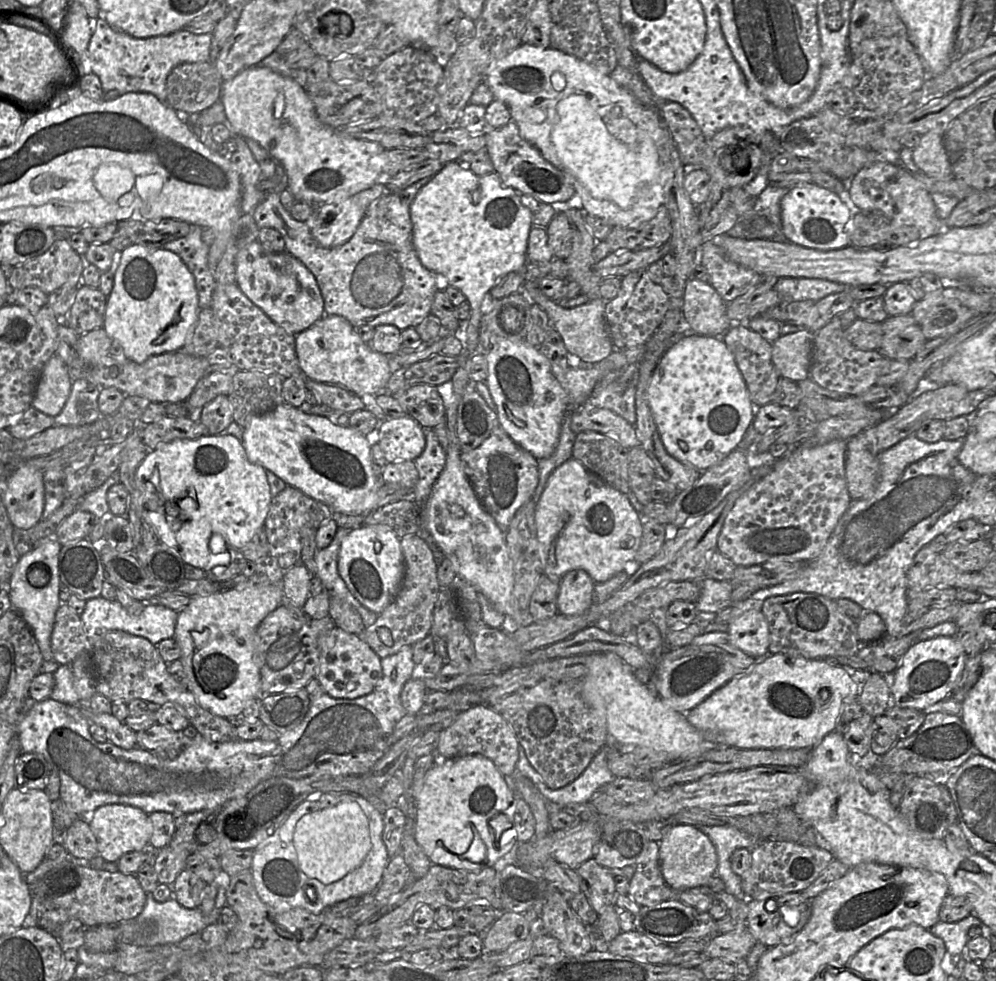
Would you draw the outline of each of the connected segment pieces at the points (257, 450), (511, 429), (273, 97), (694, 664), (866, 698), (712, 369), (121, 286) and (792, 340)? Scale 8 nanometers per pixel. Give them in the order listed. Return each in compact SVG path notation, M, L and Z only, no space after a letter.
M286 402L253 416L244 427L242 445L251 463L261 465L287 485L325 503L333 512L362 515L364 498L378 487L378 478L372 469L371 445L366 436L351 427L335 425L328 418L306 414Z
M499 340L485 357L488 364L485 383L496 405L499 427L537 460L551 456L569 405L567 394L553 375L549 361L525 340Z
M252 66L224 81L220 100L236 135L258 142L277 163L284 167L288 187L296 201L325 203L347 197L377 183L379 173L370 167L370 159L385 148L377 142L342 136L317 117L306 89L292 78L281 76L269 68Z
M727 632L703 633L686 646L666 650L658 664L653 666L657 696L674 710L687 713L757 661L733 646Z
M871 673L858 697L863 710L875 718L883 715L891 705L889 682L878 673Z
M693 332L671 344L661 356L648 385L648 404L666 451L700 473L739 447L755 416L755 407L743 376L722 338Z
M131 244L121 251L120 262L114 273L113 289L107 297L103 329L117 342L125 357L143 363L152 356L181 350L190 342L200 311L197 289L192 273L178 255L164 249L150 249Z
M800 329L772 343L772 362L780 377L799 382L809 377L814 333Z

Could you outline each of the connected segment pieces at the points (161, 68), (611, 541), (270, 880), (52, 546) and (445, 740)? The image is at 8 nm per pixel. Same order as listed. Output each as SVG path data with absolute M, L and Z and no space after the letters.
M103 18L96 19L96 26L89 41L88 71L96 74L104 93L117 90L120 94L142 92L153 94L166 103L166 80L171 70L182 63L208 62L212 34L193 34L185 29L168 35L135 38L112 28Z
M570 458L549 476L535 506L535 526L544 574L560 582L571 570L585 570L595 583L630 570L640 546L643 518L621 493Z
M328 792L304 800L279 825L272 835L268 836L254 849L251 871L258 896L270 907L269 912L275 917L275 913L283 914L292 908L303 908L314 914L319 914L325 910L329 910L333 905L350 898L373 895L381 882L384 870L389 862L387 849L382 839L383 829L383 813L364 797L348 793Z
M55 537L20 557L10 580L9 596L14 608L31 628L40 647L44 661L53 660L51 635L56 611L61 605L59 598L60 577L58 557L62 545Z
M473 706L460 712L449 727L440 731L437 752L444 758L480 754L490 759L503 776L511 776L516 770L518 745L513 729L497 712Z

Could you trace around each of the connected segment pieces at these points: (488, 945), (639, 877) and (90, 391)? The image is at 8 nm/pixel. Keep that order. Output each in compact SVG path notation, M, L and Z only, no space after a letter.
M503 910L482 935L483 953L496 953L506 950L511 944L527 938L530 923L523 913Z
M648 841L629 880L627 895L640 906L649 906L670 900L672 891L660 869L659 842Z
M74 380L62 411L54 417L54 425L81 426L96 421L101 416L98 408L100 390L86 380Z

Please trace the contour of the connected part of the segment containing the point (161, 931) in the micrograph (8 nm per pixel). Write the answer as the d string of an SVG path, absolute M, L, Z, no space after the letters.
M147 893L144 909L138 919L153 924L151 943L147 943L147 946L155 946L178 943L210 924L218 923L219 913L218 909L204 914L199 907L185 908L174 897L158 902L151 893Z

